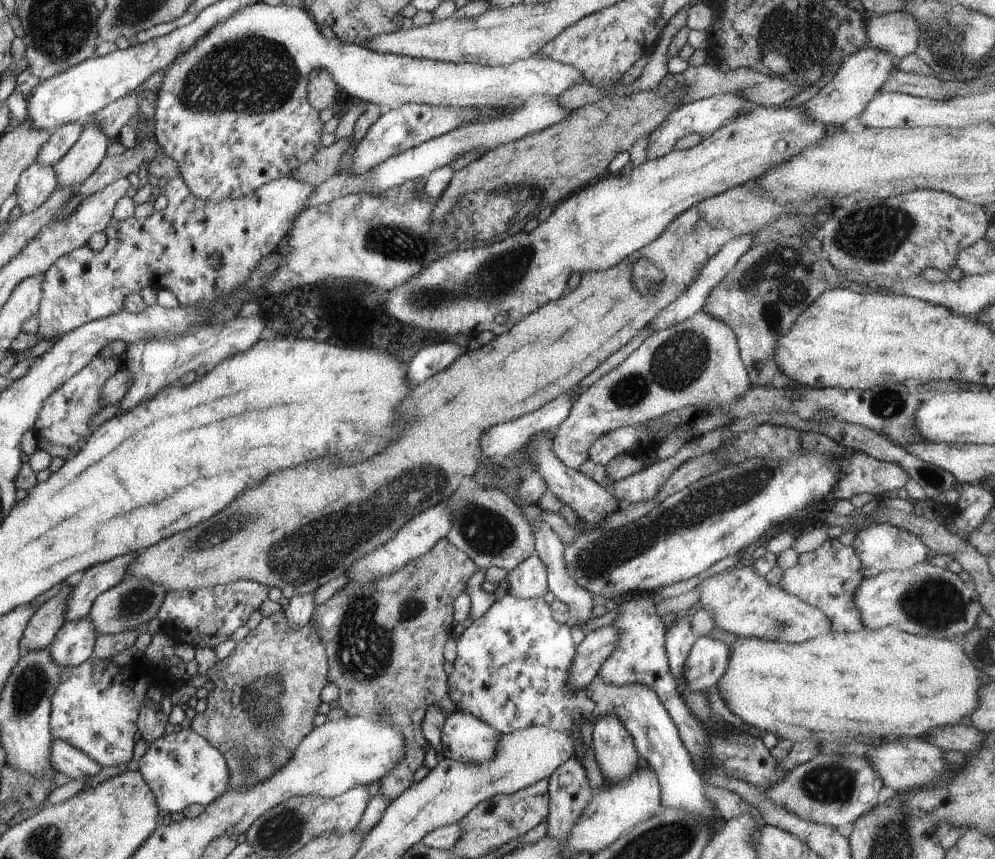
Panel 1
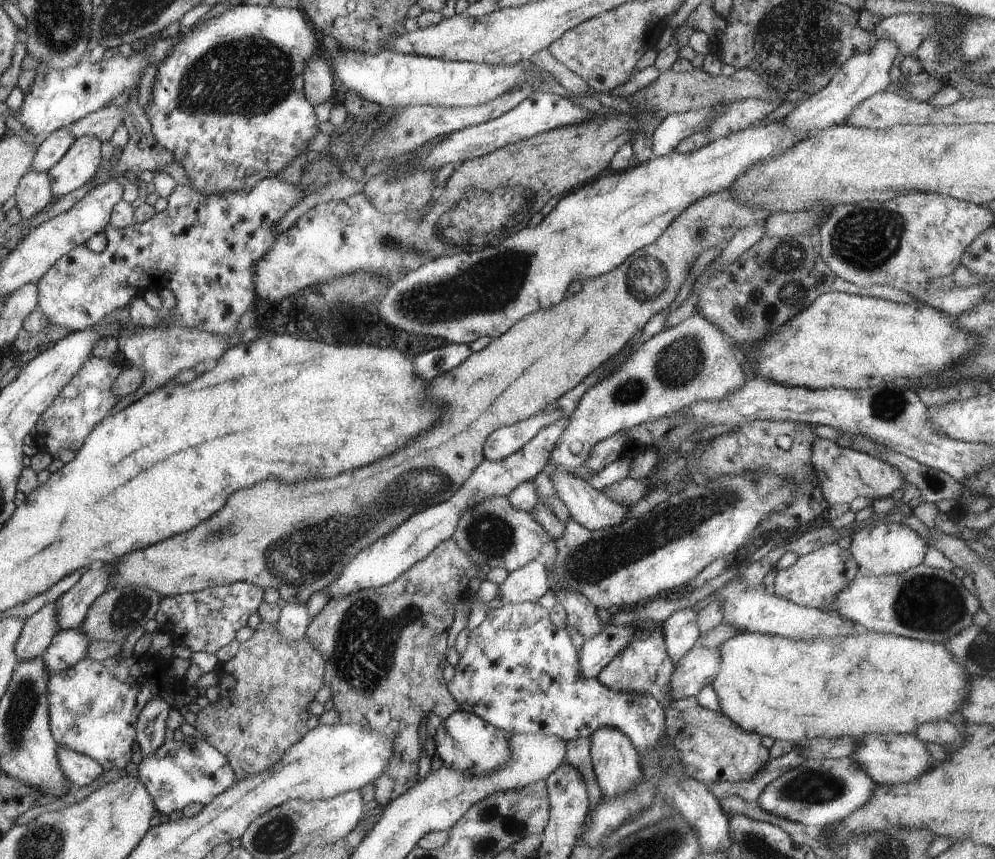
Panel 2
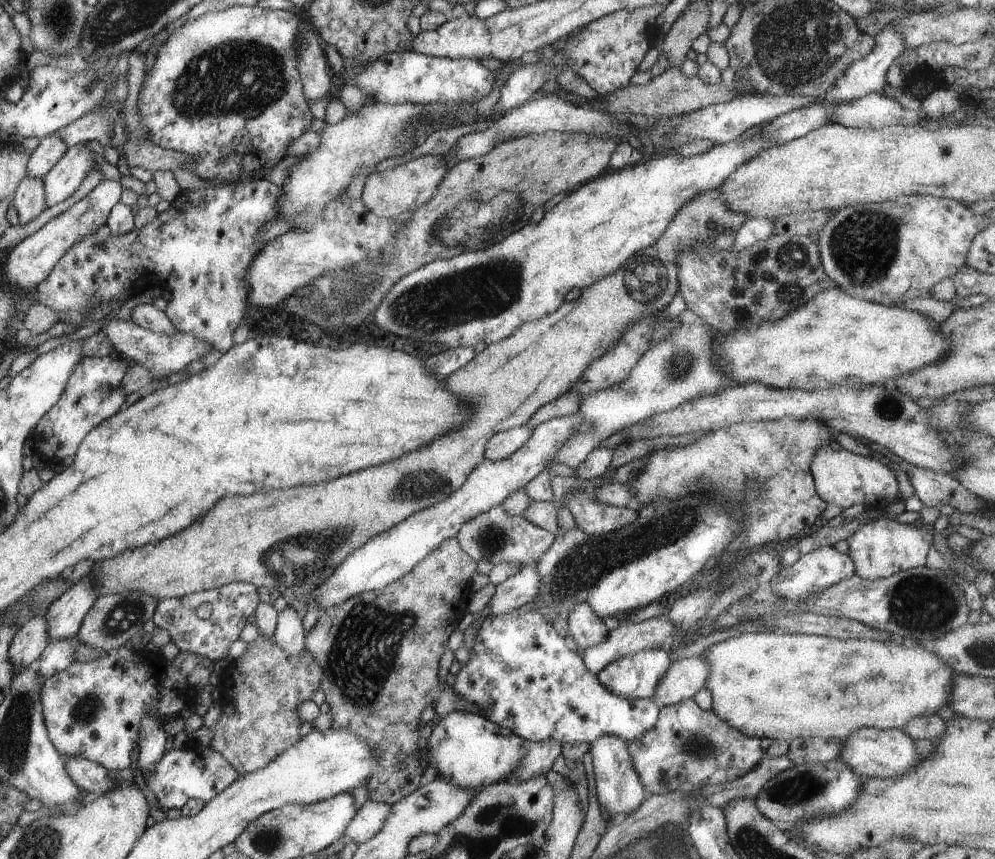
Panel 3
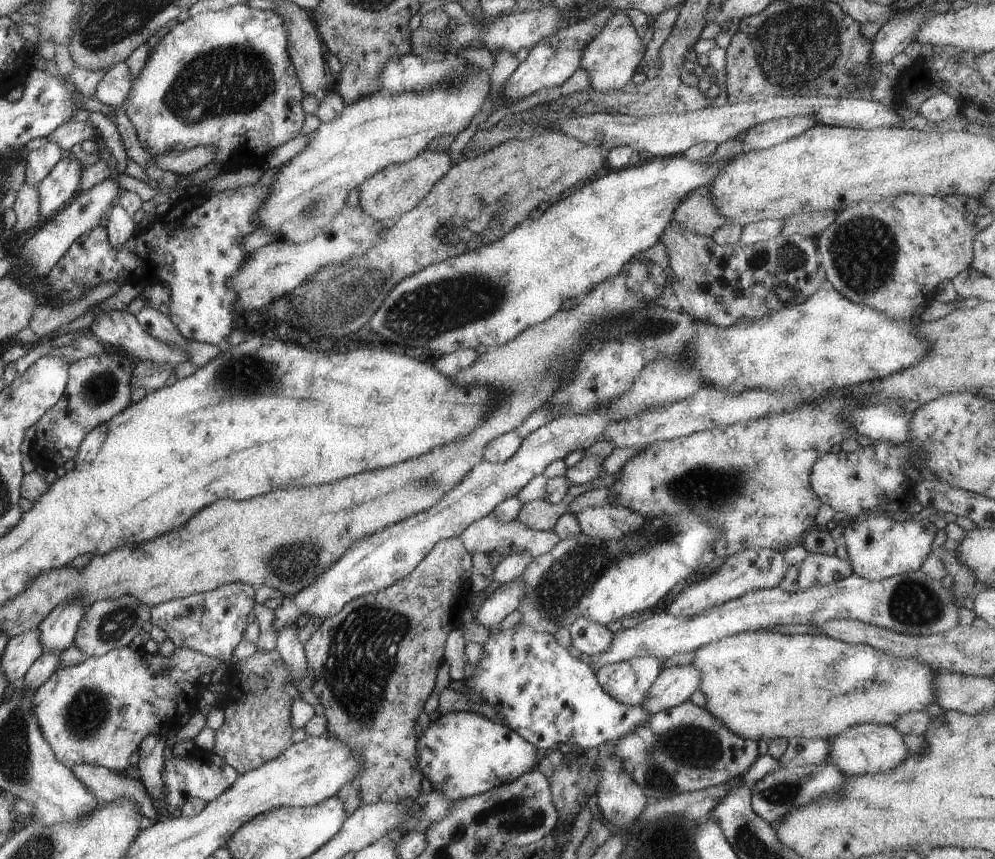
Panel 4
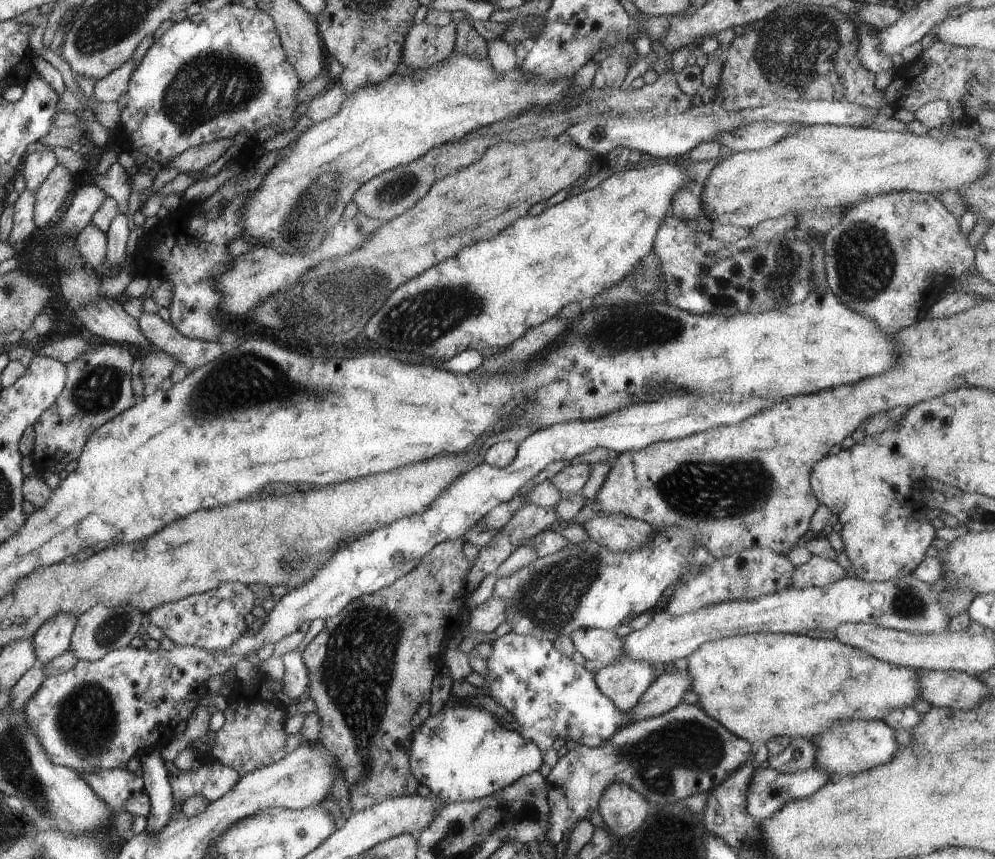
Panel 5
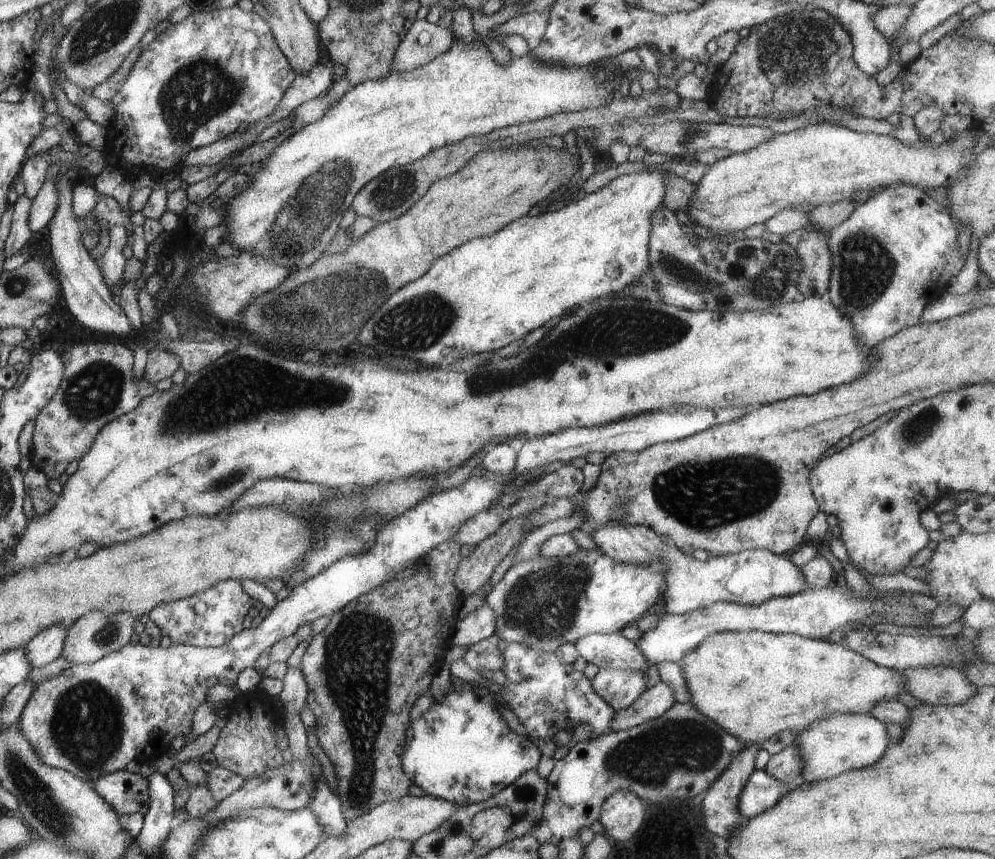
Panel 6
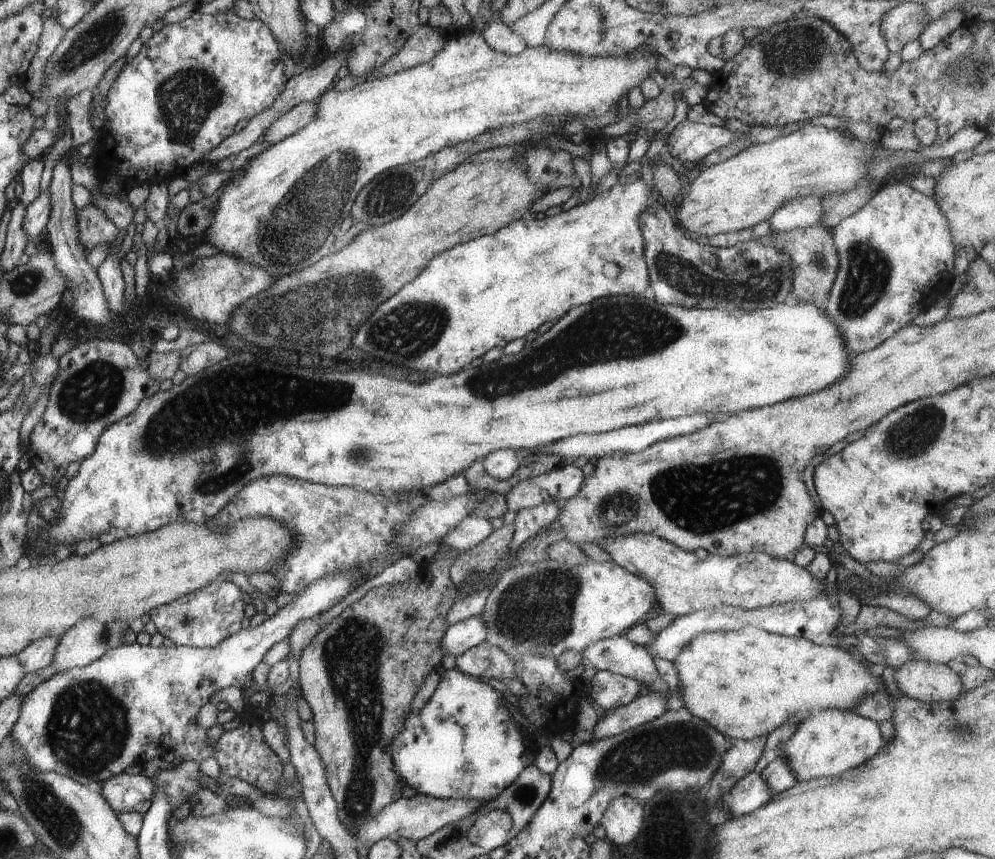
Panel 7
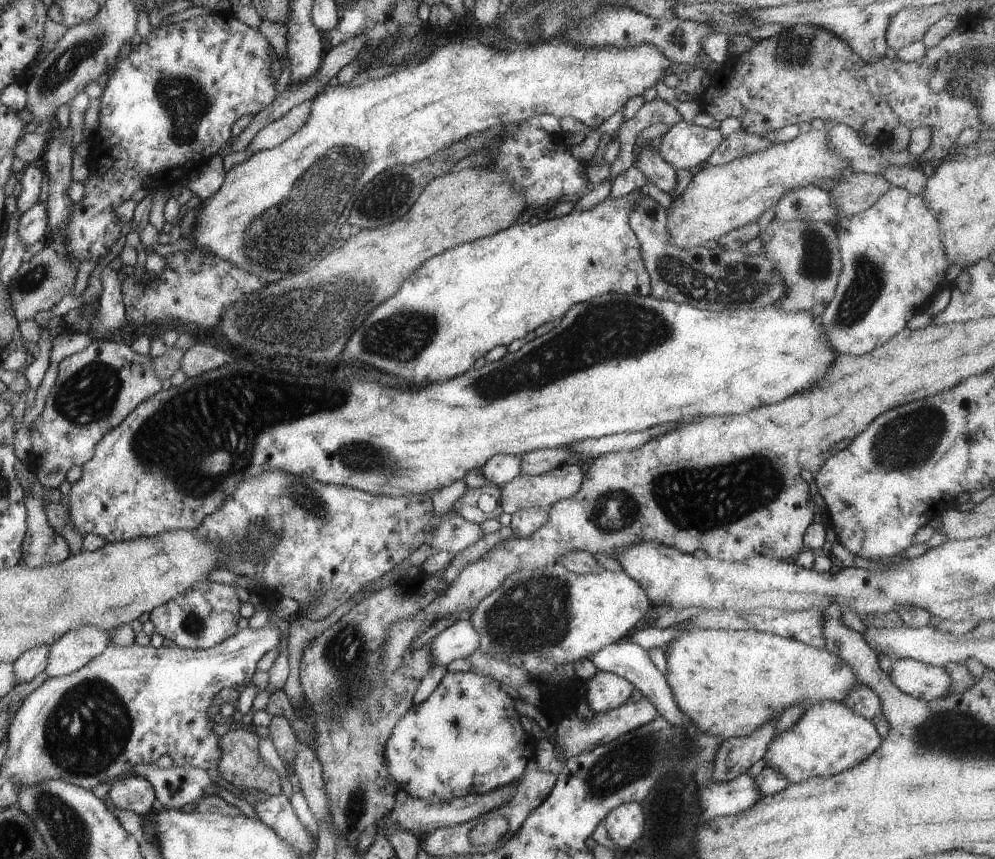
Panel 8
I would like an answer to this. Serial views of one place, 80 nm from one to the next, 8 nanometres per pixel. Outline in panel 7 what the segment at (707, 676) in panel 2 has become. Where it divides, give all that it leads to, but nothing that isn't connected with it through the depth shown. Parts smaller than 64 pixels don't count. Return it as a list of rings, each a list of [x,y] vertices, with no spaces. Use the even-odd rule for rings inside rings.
[[[650,692],[646,696],[637,696],[624,706],[603,713],[594,728],[593,741],[611,738],[652,722],[667,712],[667,700],[658,693]]]

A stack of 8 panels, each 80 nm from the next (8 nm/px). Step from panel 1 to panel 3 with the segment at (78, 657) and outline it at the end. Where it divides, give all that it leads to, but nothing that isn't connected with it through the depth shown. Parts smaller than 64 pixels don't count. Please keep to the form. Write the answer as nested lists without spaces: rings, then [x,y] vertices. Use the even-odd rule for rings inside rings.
[[[77,638],[50,642],[48,648],[33,666],[33,670],[41,676],[42,680],[54,676],[74,661],[72,654],[78,643]]]

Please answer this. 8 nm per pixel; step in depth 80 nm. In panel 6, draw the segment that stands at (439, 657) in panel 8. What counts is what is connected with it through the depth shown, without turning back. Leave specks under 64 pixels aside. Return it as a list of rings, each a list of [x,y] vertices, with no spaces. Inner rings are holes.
[[[484,603],[464,619],[456,621],[450,642],[453,646],[472,646],[495,634],[496,615]]]

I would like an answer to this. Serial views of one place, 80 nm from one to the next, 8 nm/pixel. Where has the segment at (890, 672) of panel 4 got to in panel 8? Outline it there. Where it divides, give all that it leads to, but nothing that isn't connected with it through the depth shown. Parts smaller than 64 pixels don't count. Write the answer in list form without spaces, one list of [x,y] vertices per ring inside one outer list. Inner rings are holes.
[[[688,630],[669,643],[669,654],[665,656],[669,671],[664,677],[680,711],[705,734],[723,742],[728,738],[750,736],[762,724],[778,720],[784,710],[794,704],[811,707],[818,702],[844,702],[854,686],[864,686],[850,664],[826,648],[818,650],[792,638],[756,630]]]

